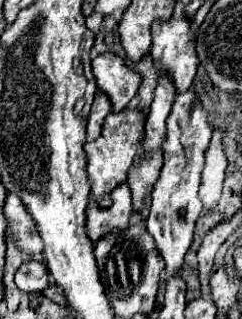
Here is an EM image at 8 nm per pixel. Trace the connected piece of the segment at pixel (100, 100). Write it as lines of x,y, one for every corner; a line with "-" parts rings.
97,92
93,106
91,106
91,114
89,114
89,122
87,122
87,140
93,140
101,134
103,128
103,120
105,116
111,112
111,104
109,98
105,96
105,92

